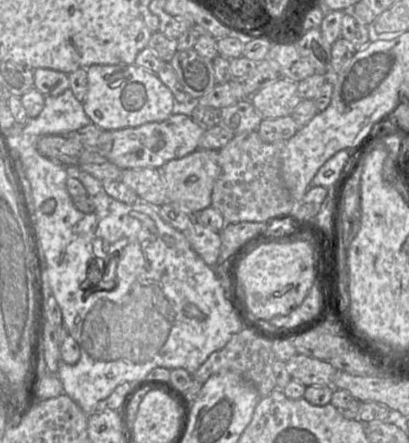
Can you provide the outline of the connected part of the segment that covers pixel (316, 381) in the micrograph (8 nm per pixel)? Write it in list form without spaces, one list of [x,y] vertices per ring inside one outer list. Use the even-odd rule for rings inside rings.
[[[296,354],[286,362],[286,368],[293,380],[305,386],[331,385],[336,369],[328,362]]]

